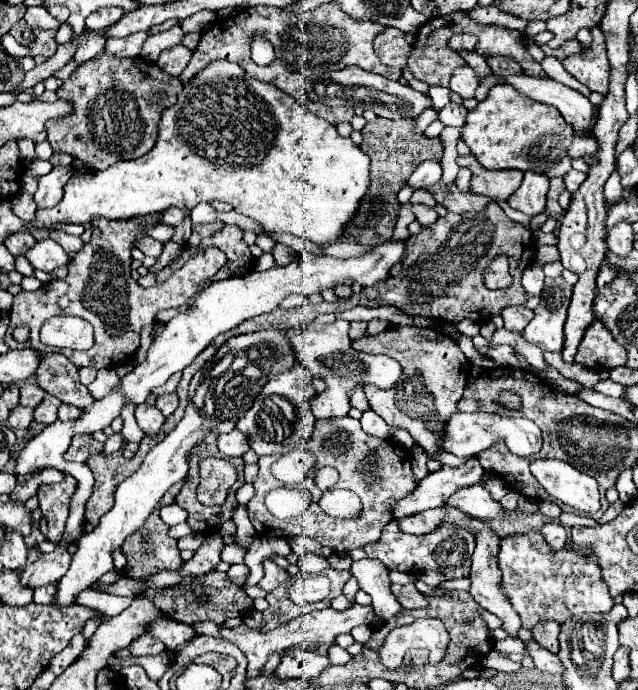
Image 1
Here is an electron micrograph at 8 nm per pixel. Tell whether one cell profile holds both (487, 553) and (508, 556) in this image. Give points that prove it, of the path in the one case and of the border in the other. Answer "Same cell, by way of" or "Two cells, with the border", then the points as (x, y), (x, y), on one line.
Two cells, with the border (501, 538), (497, 556), (498, 567), (502, 574), (499, 586), (503, 596), (507, 597), (511, 606), (519, 614), (522, 626)

